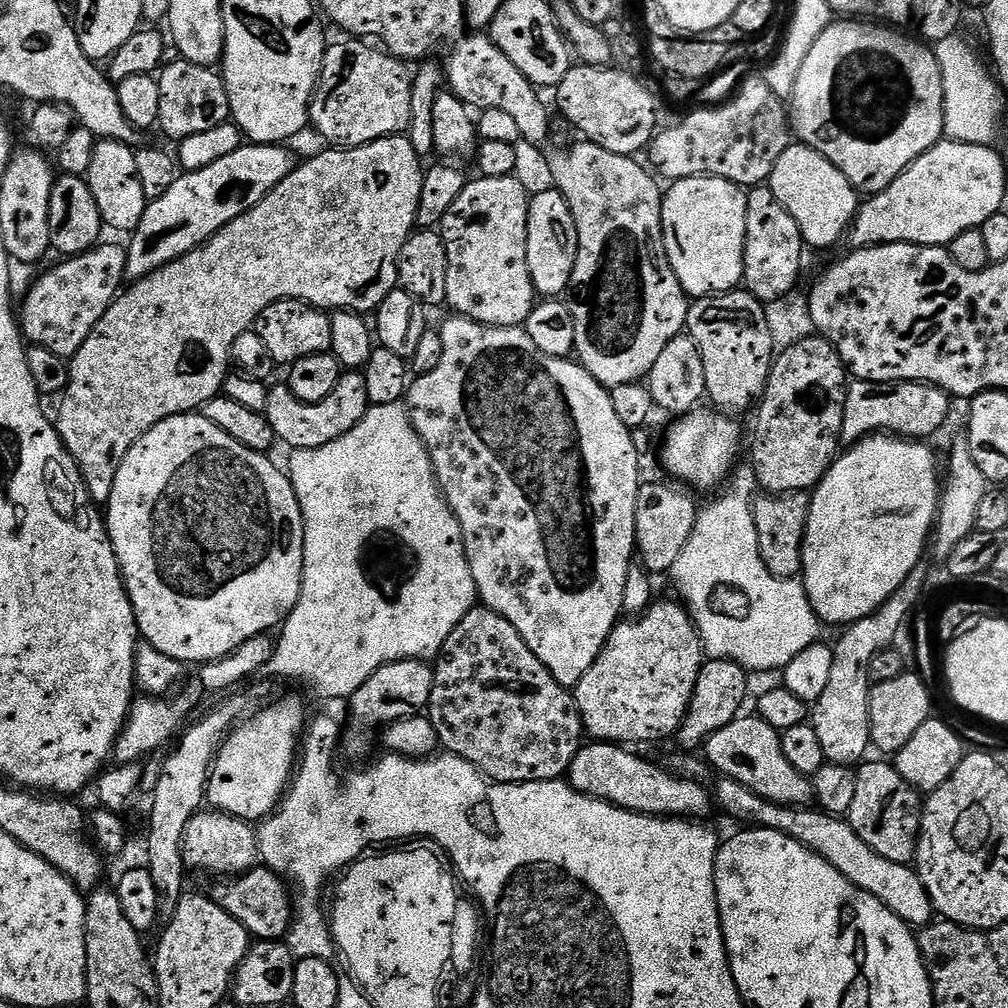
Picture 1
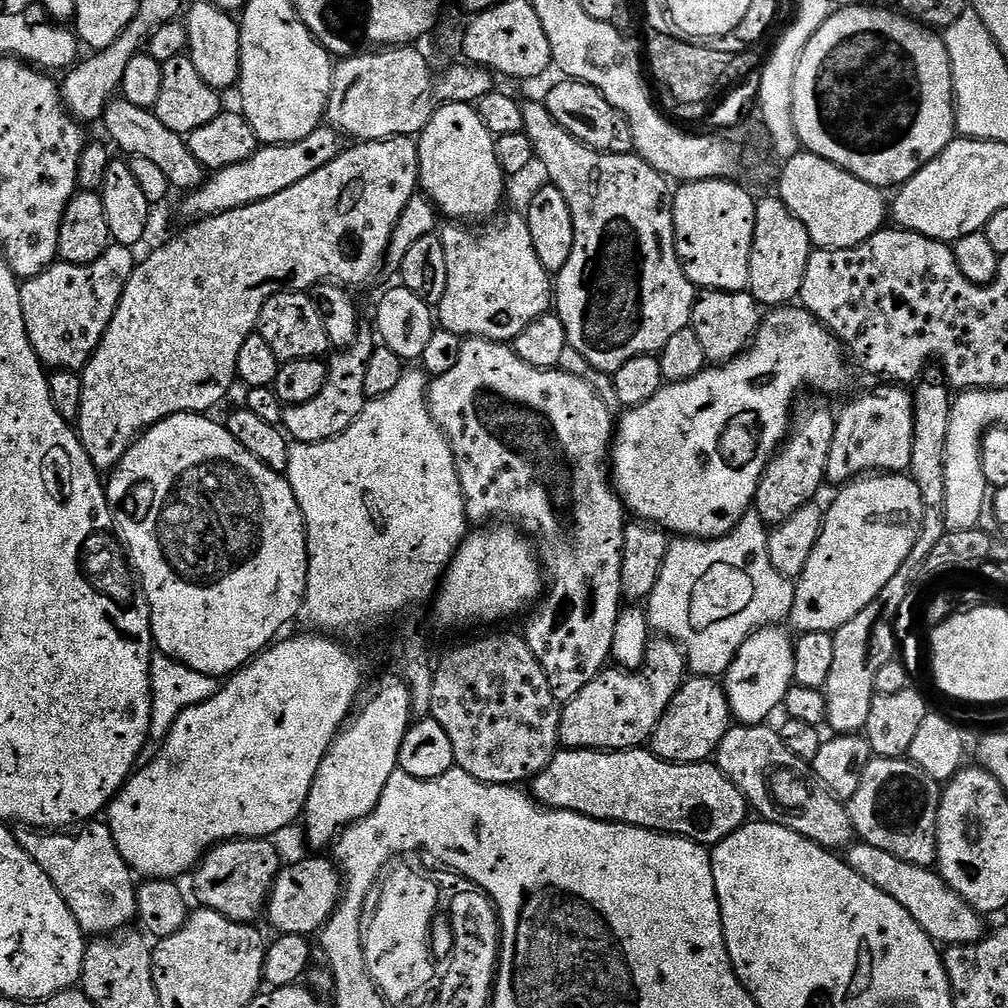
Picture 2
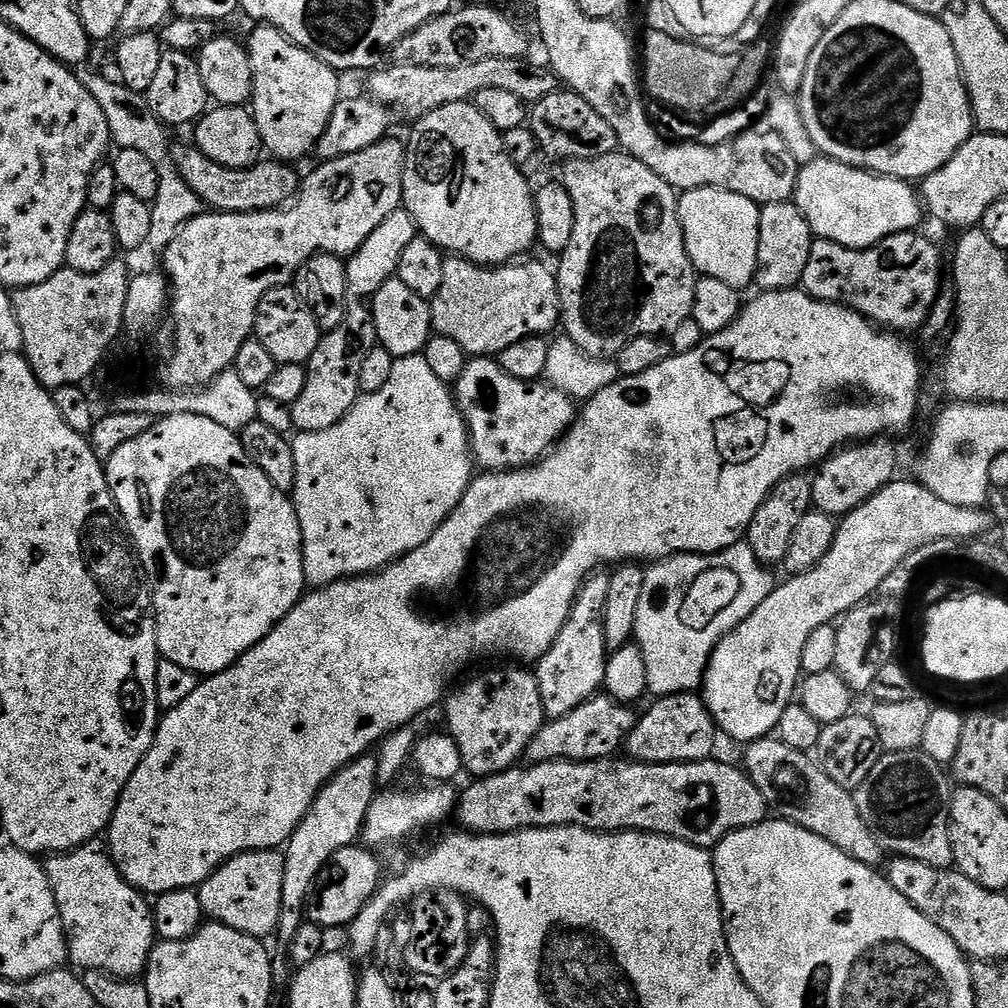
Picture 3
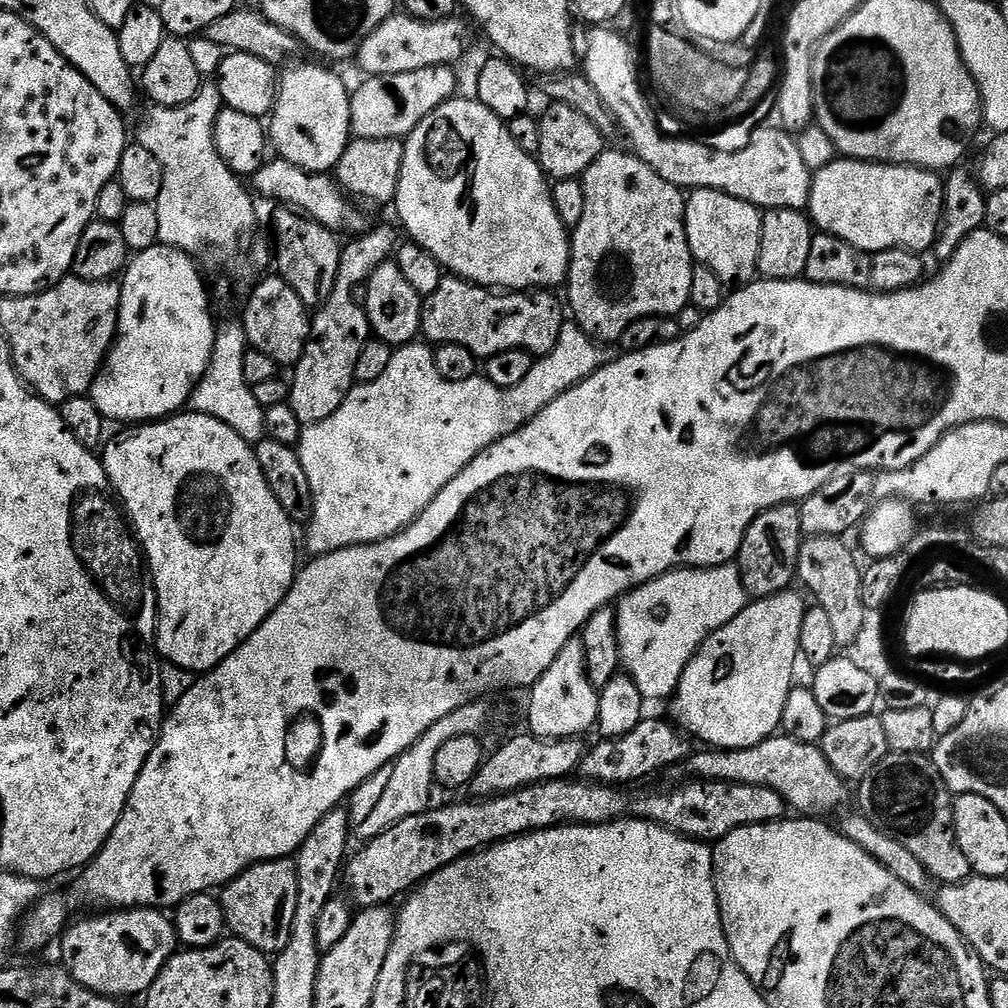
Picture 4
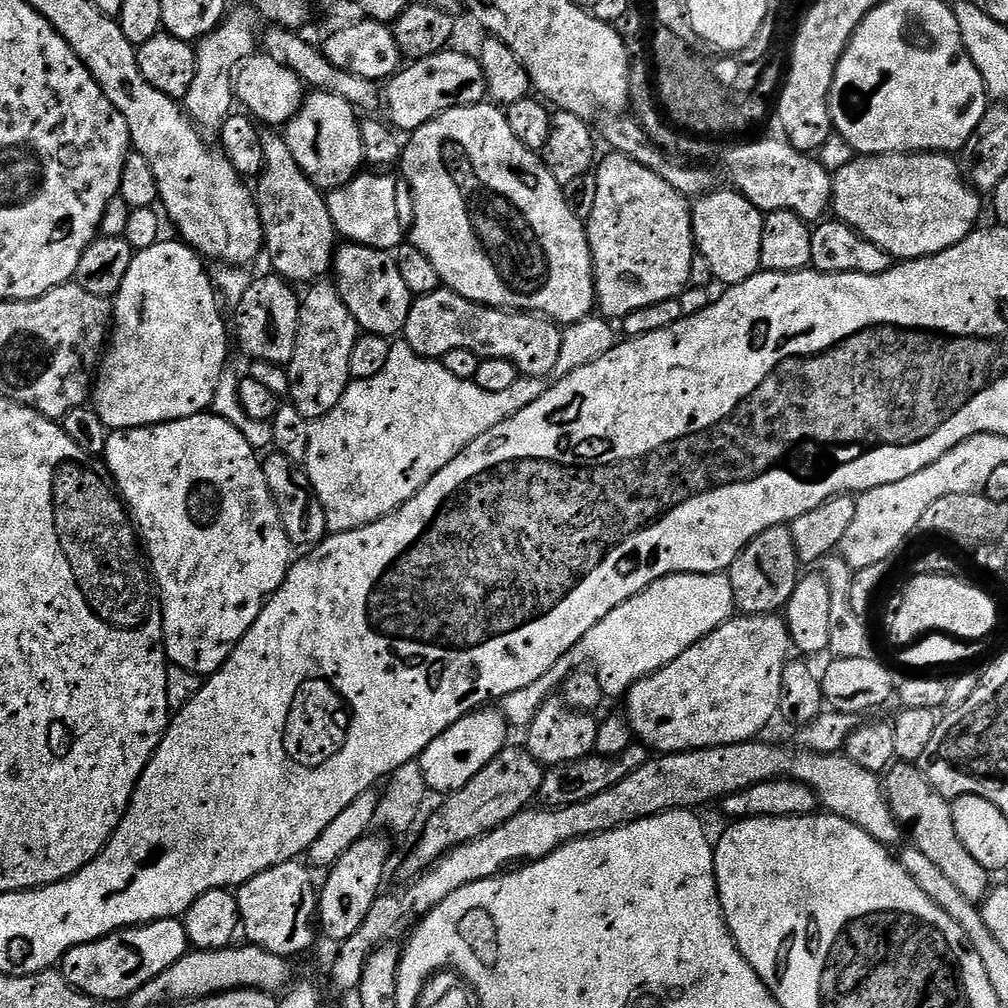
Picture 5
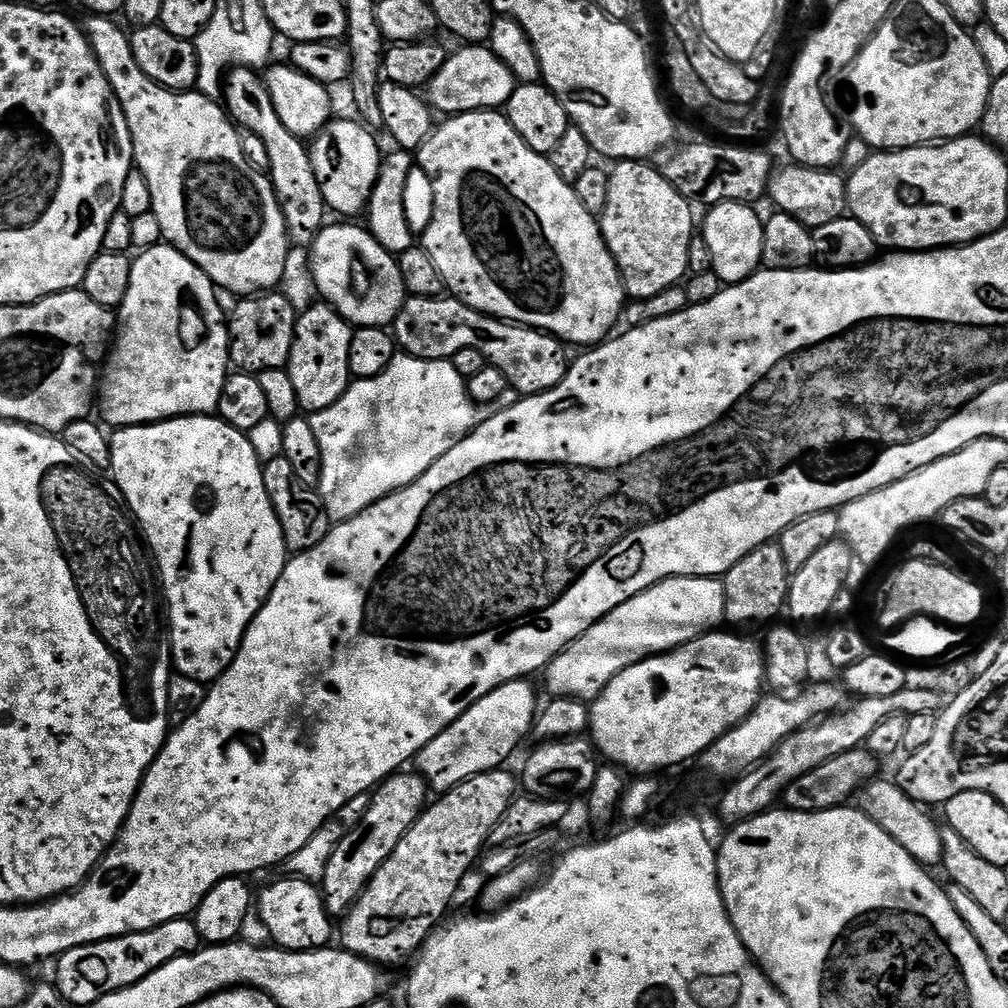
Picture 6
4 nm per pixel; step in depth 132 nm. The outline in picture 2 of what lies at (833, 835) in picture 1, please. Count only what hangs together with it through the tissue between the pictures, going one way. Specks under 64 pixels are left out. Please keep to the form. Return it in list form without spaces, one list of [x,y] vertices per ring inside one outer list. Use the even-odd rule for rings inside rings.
[[[856,842],[847,849],[846,859],[848,865],[866,882],[878,886],[882,894],[890,894],[918,926],[936,941],[940,946],[954,944],[972,944],[986,935],[984,928],[985,917],[964,900],[948,883],[940,877],[939,871],[932,868],[914,866],[910,862],[902,862],[902,858],[894,858],[894,854],[886,854],[886,850],[878,850],[878,846],[870,846],[863,842]]]

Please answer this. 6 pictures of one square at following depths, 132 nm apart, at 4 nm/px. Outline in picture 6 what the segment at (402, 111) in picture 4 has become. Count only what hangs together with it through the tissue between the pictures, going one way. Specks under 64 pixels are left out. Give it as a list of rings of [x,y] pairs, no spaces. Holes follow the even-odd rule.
[[[460,46],[438,70],[432,81],[426,85],[426,99],[437,113],[448,112],[449,117],[462,112],[483,112],[500,110],[518,87],[516,75],[492,52],[488,46]]]

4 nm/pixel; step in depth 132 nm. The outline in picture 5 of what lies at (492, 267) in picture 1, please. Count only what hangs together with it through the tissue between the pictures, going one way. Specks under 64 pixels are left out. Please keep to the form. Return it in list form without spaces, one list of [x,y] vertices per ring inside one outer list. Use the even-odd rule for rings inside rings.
[[[442,286],[434,294],[413,299],[402,340],[420,356],[443,358],[450,354],[450,350],[470,350],[481,360],[512,360],[521,376],[548,378],[558,366],[558,354],[562,351],[562,328],[546,316],[491,308],[489,304],[467,300],[462,298],[462,294]]]

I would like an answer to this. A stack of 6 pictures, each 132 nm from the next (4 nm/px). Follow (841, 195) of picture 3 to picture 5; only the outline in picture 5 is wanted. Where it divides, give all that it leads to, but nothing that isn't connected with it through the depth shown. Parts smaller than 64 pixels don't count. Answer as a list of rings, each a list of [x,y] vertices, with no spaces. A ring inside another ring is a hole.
[[[881,154],[854,159],[833,175],[831,211],[835,219],[849,224],[897,261],[944,252],[969,236],[980,216],[981,197],[968,183],[961,165],[952,160],[948,154]]]

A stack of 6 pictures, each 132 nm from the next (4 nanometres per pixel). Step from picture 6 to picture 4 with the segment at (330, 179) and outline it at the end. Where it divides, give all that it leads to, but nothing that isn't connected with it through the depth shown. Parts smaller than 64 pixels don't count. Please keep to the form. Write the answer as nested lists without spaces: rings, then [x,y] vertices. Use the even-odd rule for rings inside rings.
[[[300,64],[297,68],[285,67],[278,80],[276,107],[270,113],[270,144],[278,151],[279,159],[294,162],[294,166],[305,168],[307,172],[328,174],[335,169],[336,163],[348,149],[349,140],[353,139],[350,122],[352,97],[350,88],[336,72],[323,68],[320,64]]]

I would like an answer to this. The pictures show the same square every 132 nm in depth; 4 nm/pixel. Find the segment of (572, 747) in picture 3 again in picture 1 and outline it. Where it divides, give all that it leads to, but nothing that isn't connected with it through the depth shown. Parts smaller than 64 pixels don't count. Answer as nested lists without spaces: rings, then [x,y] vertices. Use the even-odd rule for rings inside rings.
[[[675,599],[659,600],[649,604],[648,609],[635,618],[624,618],[617,623],[594,666],[590,666],[582,682],[576,684],[574,695],[580,720],[584,724],[585,733],[593,741],[636,746],[632,744],[664,740],[667,736],[675,737],[679,733],[680,724],[684,721],[690,698],[694,694],[694,686],[698,682],[700,667],[704,665],[706,657],[704,645],[700,642],[696,624],[689,616],[688,609]]]

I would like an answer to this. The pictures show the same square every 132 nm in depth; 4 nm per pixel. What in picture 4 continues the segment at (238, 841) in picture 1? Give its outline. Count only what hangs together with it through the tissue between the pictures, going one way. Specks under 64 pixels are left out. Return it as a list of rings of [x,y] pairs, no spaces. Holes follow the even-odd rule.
[[[291,859],[268,860],[265,864],[252,865],[238,878],[224,885],[218,899],[224,911],[227,931],[235,939],[244,940],[265,954],[286,950],[286,942],[290,942],[290,930],[294,926],[294,909],[298,906],[298,878],[295,863]]]

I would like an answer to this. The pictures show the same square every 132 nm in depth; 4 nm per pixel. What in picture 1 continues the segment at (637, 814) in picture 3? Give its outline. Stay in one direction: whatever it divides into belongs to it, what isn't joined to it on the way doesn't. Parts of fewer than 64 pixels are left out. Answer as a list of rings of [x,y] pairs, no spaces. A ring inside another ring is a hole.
[[[607,742],[585,743],[574,758],[574,762],[566,773],[566,779],[574,790],[578,790],[583,796],[593,796],[595,800],[605,800],[613,804],[615,808],[625,808],[627,812],[637,812],[643,816],[663,816],[665,818],[704,818],[714,812],[714,796],[708,792],[705,786],[698,780],[687,780],[684,776],[678,776],[667,767],[659,768],[640,756],[635,756],[635,751],[627,747],[610,744]]]

